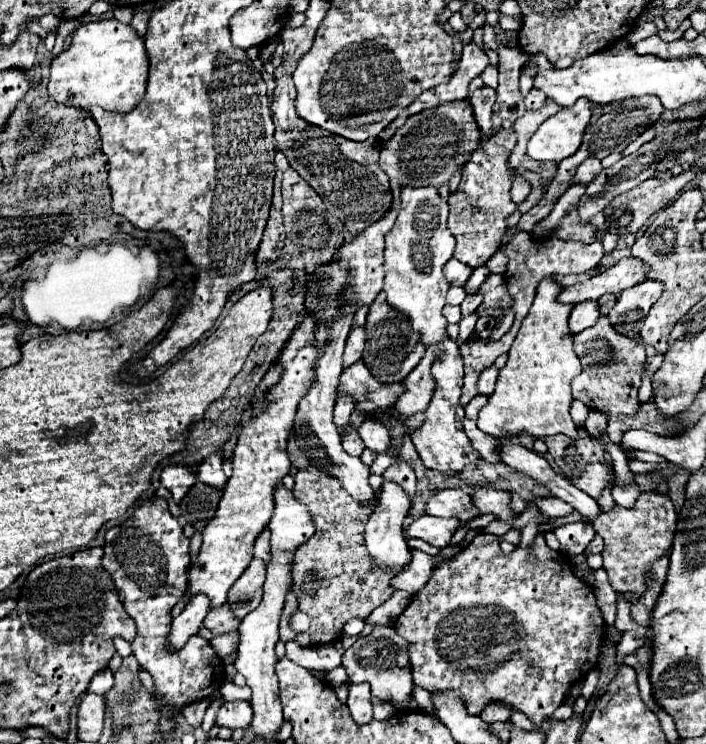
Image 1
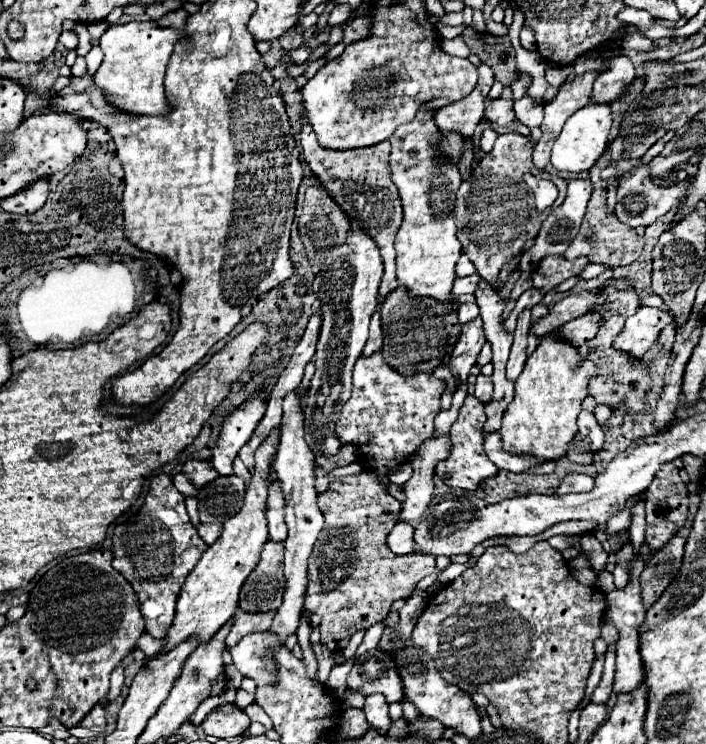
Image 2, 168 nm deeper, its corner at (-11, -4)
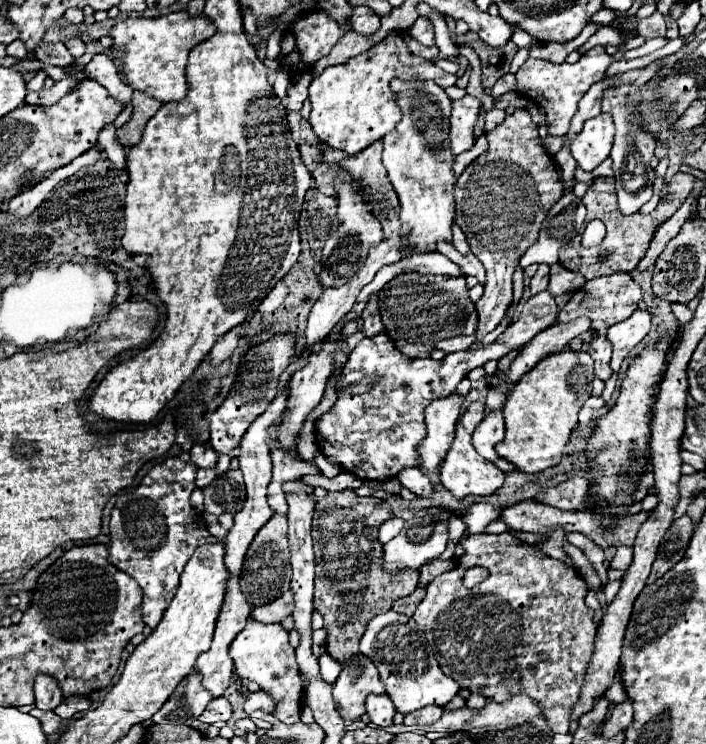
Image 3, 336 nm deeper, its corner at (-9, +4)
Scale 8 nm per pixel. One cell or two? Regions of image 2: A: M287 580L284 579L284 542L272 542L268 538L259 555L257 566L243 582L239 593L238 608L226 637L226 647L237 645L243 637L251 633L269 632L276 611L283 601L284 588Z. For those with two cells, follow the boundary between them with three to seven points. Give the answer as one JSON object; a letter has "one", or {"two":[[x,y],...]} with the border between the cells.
{"A":{"two":[[238,608],[248,612],[264,612],[269,610],[275,612]]}}

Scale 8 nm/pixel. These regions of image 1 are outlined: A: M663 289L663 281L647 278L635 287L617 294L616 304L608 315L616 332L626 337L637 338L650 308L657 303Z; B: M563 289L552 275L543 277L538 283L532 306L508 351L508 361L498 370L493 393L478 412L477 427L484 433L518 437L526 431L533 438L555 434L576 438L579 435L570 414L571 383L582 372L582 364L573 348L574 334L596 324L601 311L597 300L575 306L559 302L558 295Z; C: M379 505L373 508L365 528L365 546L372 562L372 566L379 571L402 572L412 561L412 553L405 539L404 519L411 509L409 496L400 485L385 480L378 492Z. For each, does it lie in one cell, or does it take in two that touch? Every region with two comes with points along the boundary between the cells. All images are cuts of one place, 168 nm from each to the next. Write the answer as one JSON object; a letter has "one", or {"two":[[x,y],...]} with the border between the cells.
{"A":"one","B":{"two":[[573,306],[568,316],[568,327],[573,334]]},"C":"one"}

